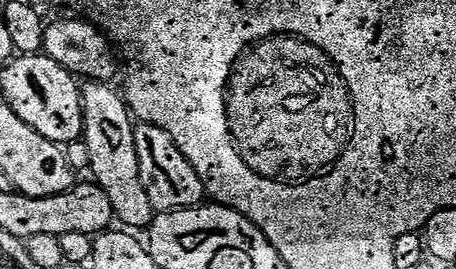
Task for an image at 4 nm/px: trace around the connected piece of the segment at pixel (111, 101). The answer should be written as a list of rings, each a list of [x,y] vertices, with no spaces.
[[[88,81],[82,87],[83,105],[85,107],[85,141],[91,157],[90,173],[95,174],[94,181],[109,196],[109,204],[113,204],[116,219],[124,227],[139,232],[139,229],[150,227],[157,217],[157,208],[151,203],[147,191],[147,183],[143,181],[143,169],[139,164],[138,148],[135,143],[135,127],[133,115],[125,101],[124,95],[115,91],[114,85],[106,82]]]

